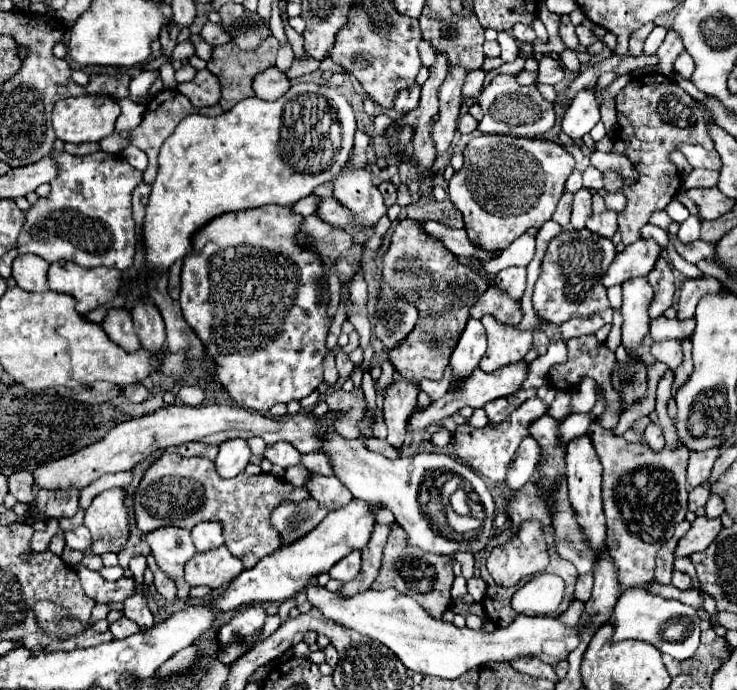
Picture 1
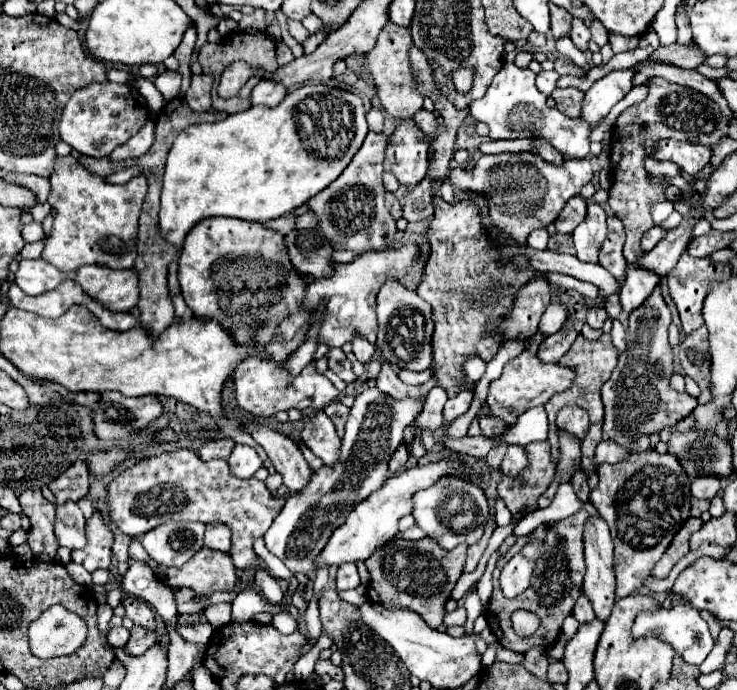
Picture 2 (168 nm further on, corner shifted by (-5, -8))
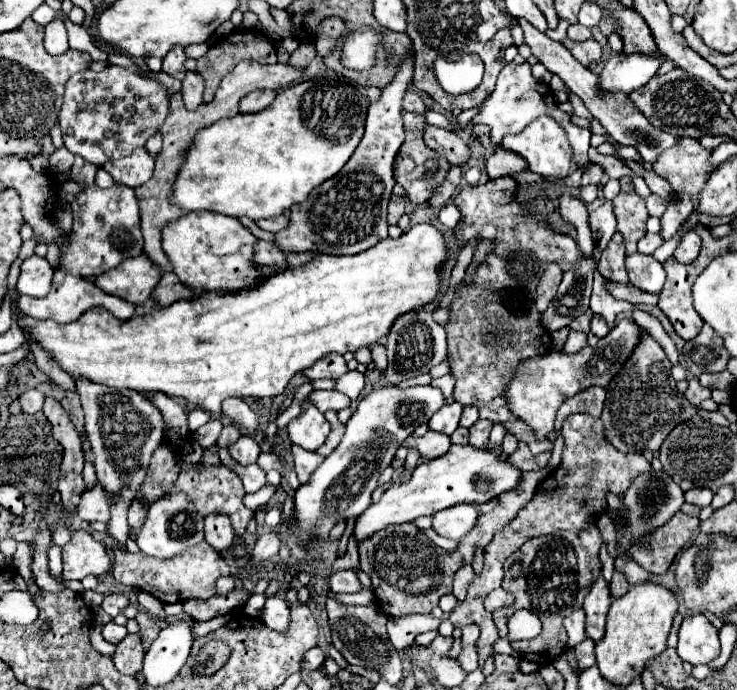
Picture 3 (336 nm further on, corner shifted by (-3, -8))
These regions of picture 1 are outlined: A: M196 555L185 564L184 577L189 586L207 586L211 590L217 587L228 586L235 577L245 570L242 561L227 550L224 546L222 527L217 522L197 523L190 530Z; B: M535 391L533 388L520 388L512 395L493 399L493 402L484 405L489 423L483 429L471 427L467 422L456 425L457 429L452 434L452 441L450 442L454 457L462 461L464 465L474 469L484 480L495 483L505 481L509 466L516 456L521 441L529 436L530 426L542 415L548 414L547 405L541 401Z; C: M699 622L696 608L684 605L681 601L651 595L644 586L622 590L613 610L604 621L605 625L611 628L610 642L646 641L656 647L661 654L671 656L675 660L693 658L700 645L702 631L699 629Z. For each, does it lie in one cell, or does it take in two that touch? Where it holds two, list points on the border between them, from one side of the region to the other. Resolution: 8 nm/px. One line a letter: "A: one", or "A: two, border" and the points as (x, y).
A: two, border (223, 546), (221, 545), (204, 553), (196, 554)
B: two, border (535, 395), (527, 398), (502, 420), (489, 422)
C: one

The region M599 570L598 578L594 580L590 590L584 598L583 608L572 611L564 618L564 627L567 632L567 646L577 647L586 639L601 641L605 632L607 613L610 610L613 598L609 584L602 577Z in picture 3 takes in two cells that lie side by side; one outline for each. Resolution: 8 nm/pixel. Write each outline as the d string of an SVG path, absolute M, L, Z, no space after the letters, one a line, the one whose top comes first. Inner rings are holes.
M599 570L598 578L592 583L583 603L586 635L595 642L601 641L604 635L607 613L613 601L609 584L602 575Z
M583 608L574 610L571 614L568 614L568 616L564 618L563 624L568 636L567 646L575 648L578 643L586 639L585 612Z

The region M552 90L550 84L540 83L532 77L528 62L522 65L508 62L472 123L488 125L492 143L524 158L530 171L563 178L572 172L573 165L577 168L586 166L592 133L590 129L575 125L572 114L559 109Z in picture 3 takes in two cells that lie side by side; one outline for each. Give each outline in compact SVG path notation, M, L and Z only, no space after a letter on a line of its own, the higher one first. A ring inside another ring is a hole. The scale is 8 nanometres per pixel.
M528 62L516 64L506 63L500 71L493 91L484 99L479 106L478 114L472 119L473 124L484 124L490 128L490 139L494 145L501 146L506 135L517 135L528 127L535 118L547 116L556 120L560 127L566 132L570 148L573 154L573 165L577 168L584 168L588 160L588 150L590 149L590 129L575 125L572 122L572 114L559 109L559 102L554 97L551 85L540 83L532 77L531 66Z
M542 116L535 118L521 133L506 135L501 147L524 158L528 169L548 177L566 177L573 170L573 154L563 127L556 120Z

